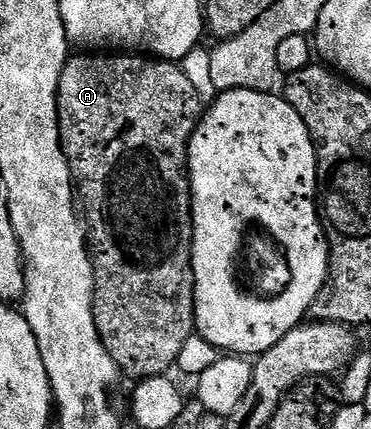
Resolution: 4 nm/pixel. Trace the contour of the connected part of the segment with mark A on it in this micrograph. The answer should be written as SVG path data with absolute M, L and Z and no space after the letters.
M75 53L68 58L61 73L59 82L59 144L63 147L63 152L67 158L67 164L71 170L71 177L75 184L75 194L78 206L81 208L81 223L85 228L85 238L91 257L91 265L95 269L95 324L97 333L113 361L119 366L120 372L124 376L132 375L135 381L144 379L154 379L168 374L170 367L174 368L179 361L181 349L185 349L185 341L195 331L195 278L193 277L193 265L191 264L191 177L187 173L187 144L191 142L191 134L195 131L195 125L199 122L205 104L199 99L197 89L186 76L182 66L175 61L164 61L154 57L144 57L139 53Z

